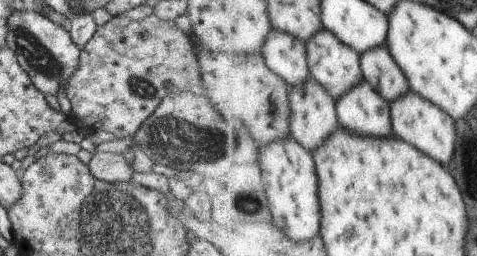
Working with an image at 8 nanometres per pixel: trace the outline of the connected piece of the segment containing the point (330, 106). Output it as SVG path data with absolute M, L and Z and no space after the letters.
M311 77L303 85L291 87L289 109L291 109L291 115L289 115L289 121L291 122L289 125L290 135L301 145L304 145L305 149L312 151L319 149L333 133L337 132L339 127L342 127L337 113L336 99L321 83Z

